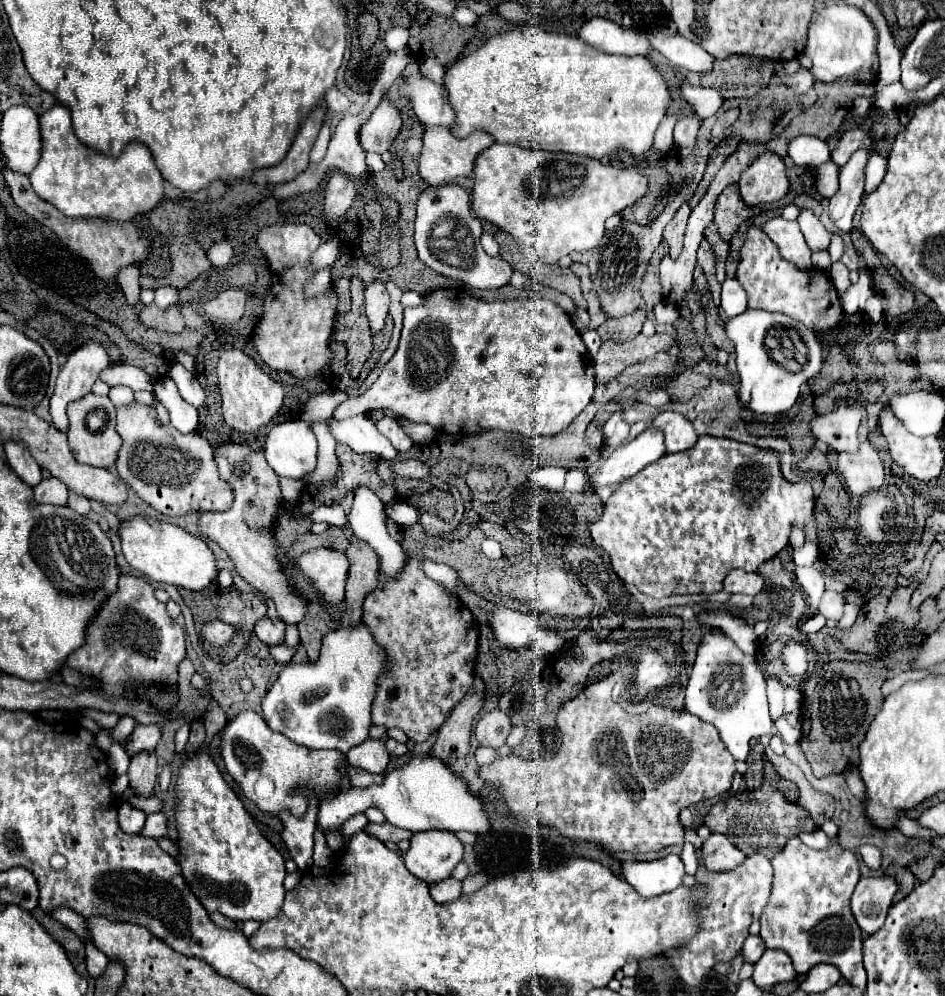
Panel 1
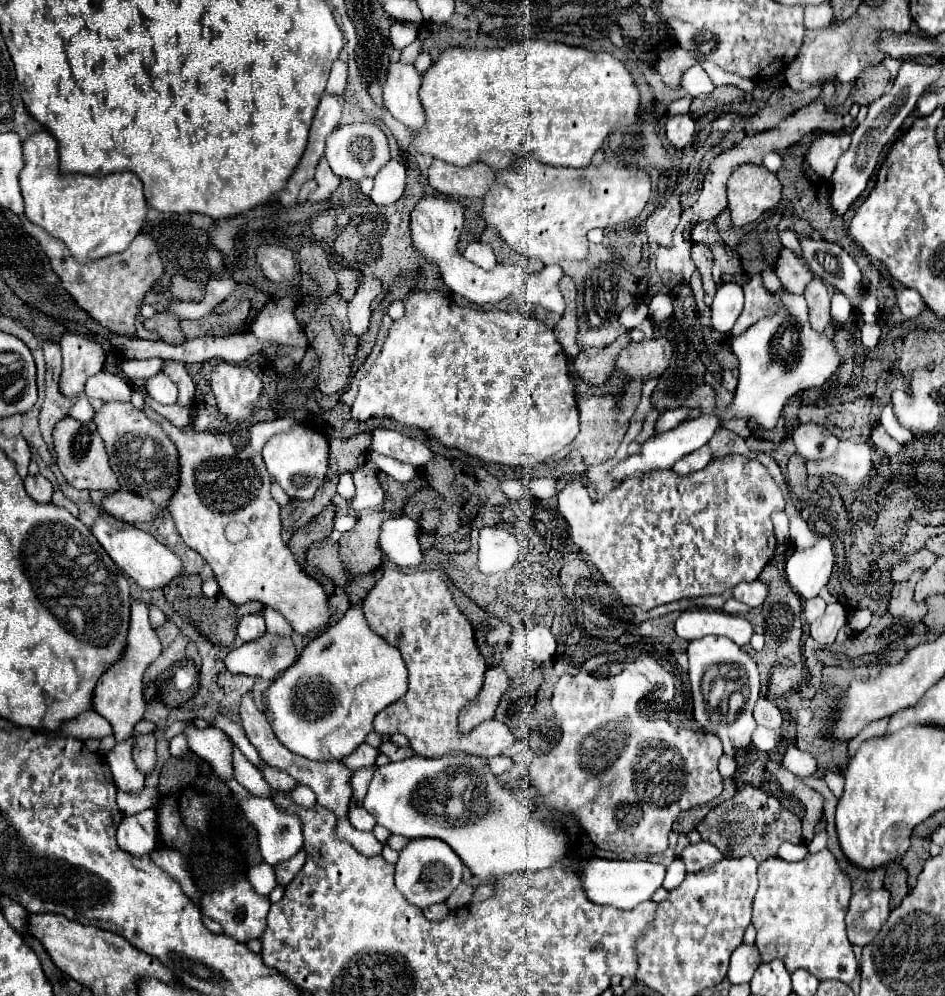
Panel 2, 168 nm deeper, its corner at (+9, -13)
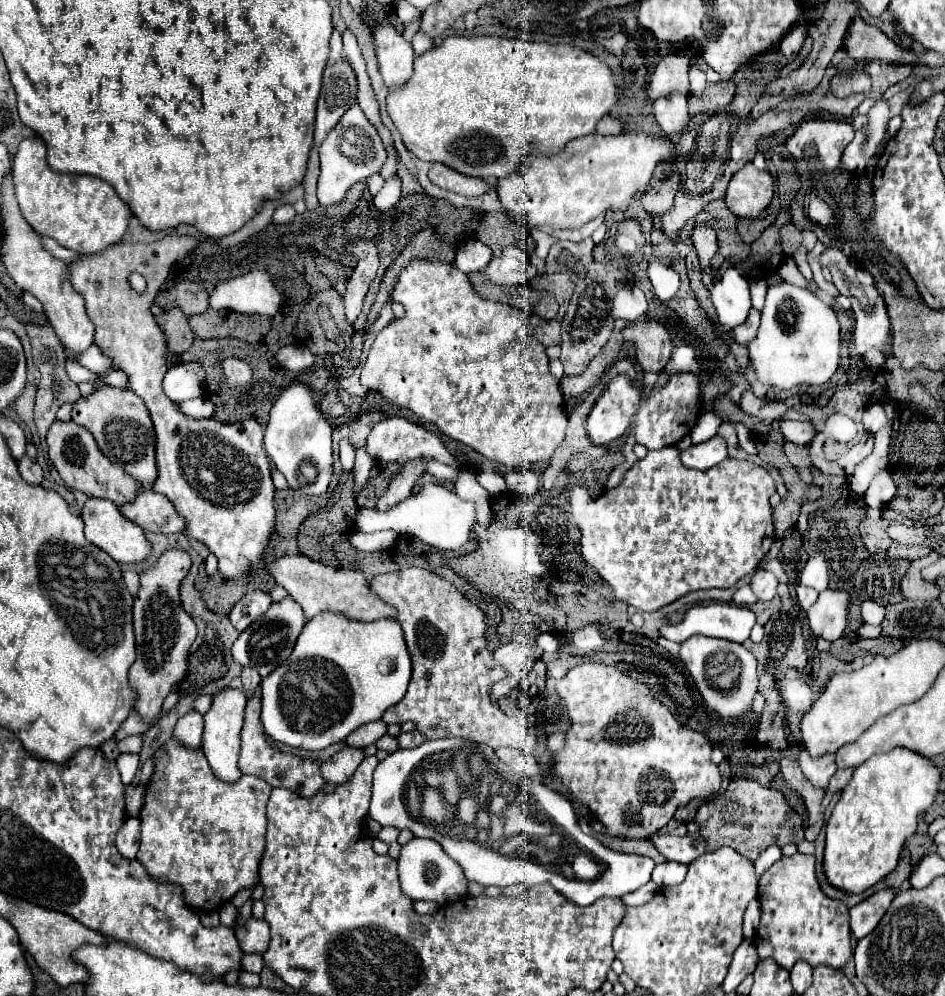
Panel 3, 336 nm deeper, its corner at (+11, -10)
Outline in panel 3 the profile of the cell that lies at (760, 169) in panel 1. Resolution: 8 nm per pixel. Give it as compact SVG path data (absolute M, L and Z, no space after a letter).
M746 163L738 173L732 175L728 193L724 197L728 209L736 217L758 217L772 201L774 179L764 169L756 169L752 163Z

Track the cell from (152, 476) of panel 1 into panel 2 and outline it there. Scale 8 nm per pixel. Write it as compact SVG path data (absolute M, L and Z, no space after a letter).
M104 402L104 406L94 414L94 424L102 436L110 466L116 472L120 486L132 490L144 498L150 498L158 506L166 508L178 486L178 452L170 438L164 434L158 422L150 420L142 410L134 408L130 402Z

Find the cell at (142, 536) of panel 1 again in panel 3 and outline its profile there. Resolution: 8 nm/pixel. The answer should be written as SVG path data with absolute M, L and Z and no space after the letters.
M90 497L84 503L84 507L82 507L82 521L84 521L84 535L86 535L86 539L90 543L94 543L96 547L100 547L102 551L106 551L120 565L142 563L152 553L152 545L146 539L144 531L138 525L132 525L126 517L122 517L118 507L112 501L108 501L108 499Z

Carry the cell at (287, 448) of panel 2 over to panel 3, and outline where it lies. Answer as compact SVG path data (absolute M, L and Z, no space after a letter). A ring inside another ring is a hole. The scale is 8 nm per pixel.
M294 383L282 391L278 401L270 411L270 421L266 425L264 449L272 465L286 477L288 485L306 495L322 495L328 489L332 477L332 427L324 415L314 405L310 389L302 383ZM298 467L298 477L296 477Z

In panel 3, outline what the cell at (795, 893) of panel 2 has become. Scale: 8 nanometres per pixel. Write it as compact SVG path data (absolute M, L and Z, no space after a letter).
M796 853L782 857L766 869L758 881L758 901L762 909L760 927L756 931L756 949L760 959L772 957L784 969L792 969L796 961L806 961L812 967L828 965L842 969L850 957L850 915L840 899L824 895L816 877L816 857Z

